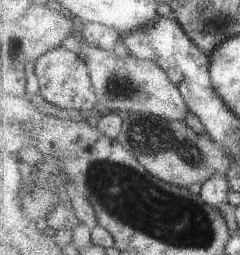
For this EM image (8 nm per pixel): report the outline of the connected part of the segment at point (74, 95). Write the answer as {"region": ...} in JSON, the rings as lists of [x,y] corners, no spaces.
{"region":[[[61,46],[39,57],[34,64],[22,72],[38,93],[52,105],[67,110],[91,110],[99,105],[99,95],[95,92],[93,78],[87,62],[75,53]]]}

